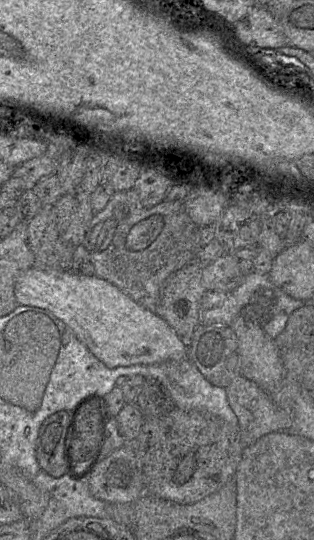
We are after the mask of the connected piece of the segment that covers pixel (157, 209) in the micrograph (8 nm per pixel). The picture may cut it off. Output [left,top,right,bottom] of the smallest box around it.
[82,188,199,314]

